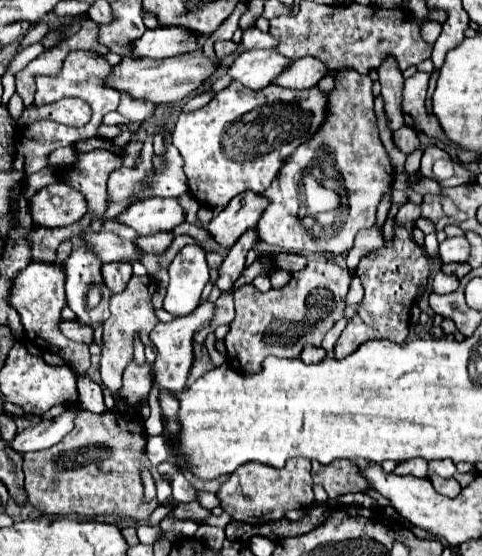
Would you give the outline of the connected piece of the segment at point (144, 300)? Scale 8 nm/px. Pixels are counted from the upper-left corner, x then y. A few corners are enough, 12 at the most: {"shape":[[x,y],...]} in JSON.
{"shape":[[132,276],[112,294],[104,322],[100,372],[112,392],[122,386],[134,334],[156,350],[160,322],[152,306],[156,280]]}

